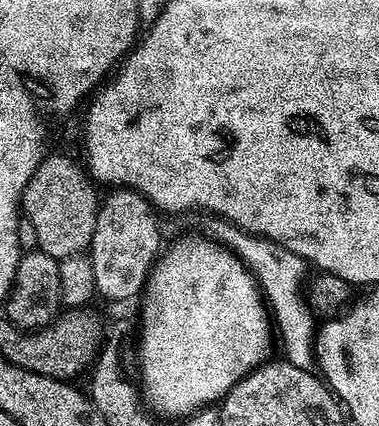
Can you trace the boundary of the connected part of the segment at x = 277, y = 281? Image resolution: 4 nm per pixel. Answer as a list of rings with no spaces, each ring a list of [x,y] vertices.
[[[220,223],[214,233],[217,240],[223,241],[241,261],[247,265],[252,276],[256,278],[264,300],[274,318],[277,330],[285,330],[294,336],[299,345],[307,345],[313,342],[318,332],[318,321],[315,321],[314,310],[306,300],[304,268],[306,262],[294,251],[290,251],[279,241],[271,241],[268,237],[257,237],[256,234],[247,232],[238,225]]]

